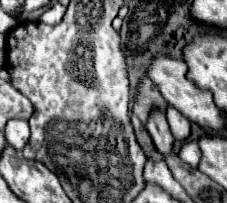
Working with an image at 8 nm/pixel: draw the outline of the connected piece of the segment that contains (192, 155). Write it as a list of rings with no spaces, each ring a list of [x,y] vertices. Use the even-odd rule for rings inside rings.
[[[194,140],[184,142],[184,146],[182,146],[182,150],[178,152],[178,156],[180,156],[180,158],[186,162],[186,164],[190,164],[192,168],[198,168],[200,158],[202,158],[202,152],[200,152],[198,142],[194,142]]]

